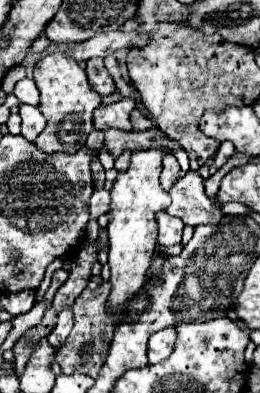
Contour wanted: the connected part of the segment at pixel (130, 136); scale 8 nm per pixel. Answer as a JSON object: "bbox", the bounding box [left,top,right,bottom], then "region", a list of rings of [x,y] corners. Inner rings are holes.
{"bbox":[102,129,170,159],"region":[[[102,129],[104,133],[104,149],[118,159],[122,155],[122,151],[126,149],[142,149],[150,145],[150,139],[158,141],[160,147],[166,149],[166,153],[170,153],[170,149],[166,147],[166,137],[160,135],[158,129],[148,129],[148,131],[120,131],[120,129]]]}

